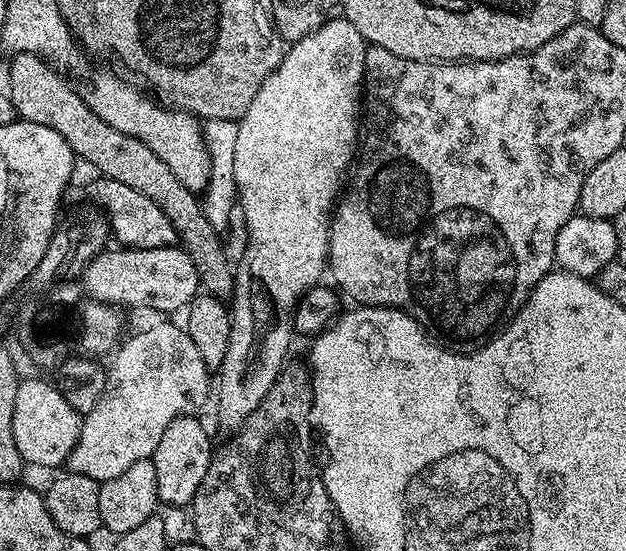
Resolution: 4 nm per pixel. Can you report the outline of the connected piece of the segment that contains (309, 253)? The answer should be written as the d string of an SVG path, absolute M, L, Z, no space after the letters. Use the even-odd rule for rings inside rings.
M343 16L329 18L326 24L322 24L314 32L310 32L305 38L300 38L297 42L291 43L285 49L280 66L274 72L270 72L270 76L266 76L262 88L258 88L258 96L254 96L254 100L250 100L250 108L246 108L244 117L239 119L238 141L234 143L234 180L236 181L236 193L238 195L238 210L239 213L244 213L244 222L248 225L248 247L245 248L244 255L240 258L240 266L238 262L234 270L236 283L230 299L230 313L232 315L230 348L226 348L226 360L222 360L222 364L218 368L218 374L221 374L220 387L217 390L215 387L214 390L214 402L216 398L217 406L216 418L220 421L220 426L224 430L239 431L249 416L266 400L270 388L275 384L277 376L280 375L281 370L286 365L284 357L288 354L288 345L291 344L292 338L294 339L292 315L296 313L296 305L300 303L300 298L307 290L321 281L320 273L325 273L328 265L330 219L334 213L338 195L341 193L342 183L353 165L354 155L358 150L358 119L362 114L365 49L365 40L358 32L358 28L354 28L354 24L350 24L348 19Z

